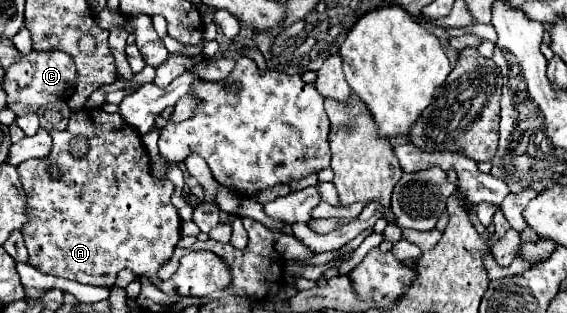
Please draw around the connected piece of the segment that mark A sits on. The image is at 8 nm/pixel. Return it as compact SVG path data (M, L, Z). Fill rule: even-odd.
M85 108L69 118L65 130L49 132L53 148L47 158L27 160L17 166L21 184L27 194L27 224L23 226L23 238L29 252L29 264L41 268L45 274L69 278L81 284L111 286L119 270L129 268L137 276L147 276L151 282L157 280L157 268L173 254L181 234L181 218L177 208L171 204L173 184L171 180L159 180L151 174L149 154L141 144L141 136L135 128L129 128L119 114L107 114L99 108ZM69 138L85 138L89 150L85 156L75 158L69 148ZM49 166L57 166L59 178L51 178Z

